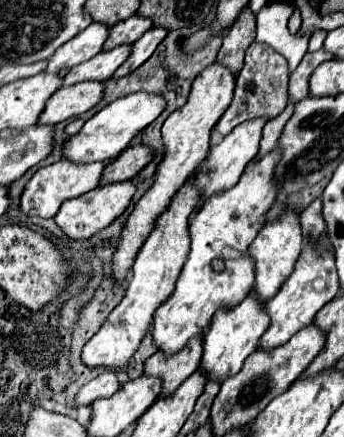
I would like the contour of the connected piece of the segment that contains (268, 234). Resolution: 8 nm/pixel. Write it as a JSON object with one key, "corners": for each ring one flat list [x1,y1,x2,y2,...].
{"corners":[[291,204,285,206,285,216,281,216,281,220,273,220,269,222,259,236,255,238,255,242,251,244,251,256,257,260,255,266,255,290,261,296,261,300,267,300,271,296,275,296,275,292,281,288,281,284,289,278,289,274,293,272,293,264,297,262,301,248,303,248,303,234,301,234,301,216,303,208,295,208]]}

